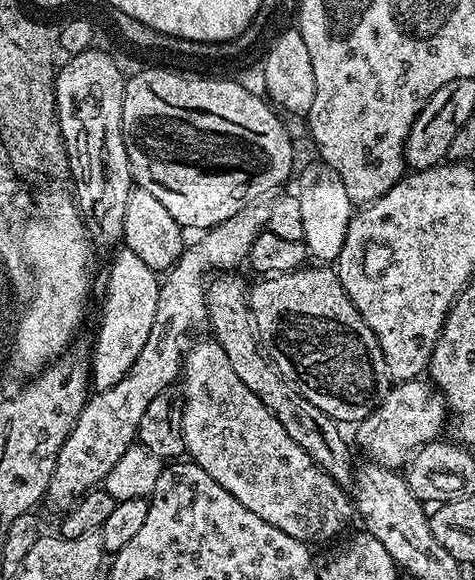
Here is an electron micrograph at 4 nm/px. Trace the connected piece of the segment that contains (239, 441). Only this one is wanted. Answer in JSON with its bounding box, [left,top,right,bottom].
[179,339,355,543]

